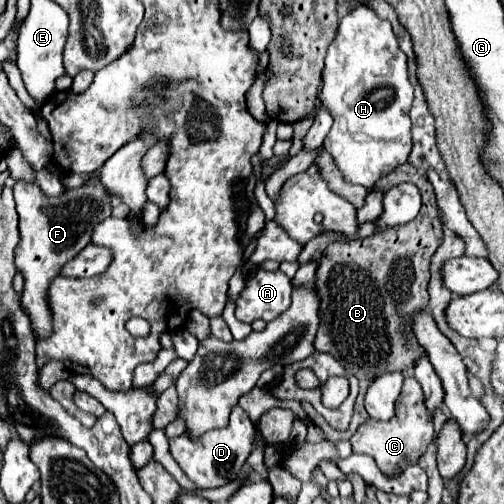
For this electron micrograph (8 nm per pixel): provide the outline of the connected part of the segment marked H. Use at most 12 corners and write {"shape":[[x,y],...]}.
{"shape":[[359,4],[325,58],[325,150],[373,188],[411,152],[413,86]]}

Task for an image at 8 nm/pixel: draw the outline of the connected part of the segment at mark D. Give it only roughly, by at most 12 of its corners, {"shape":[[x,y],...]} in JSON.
{"shape":[[239,406],[225,428],[173,438],[173,458],[197,488],[239,478],[253,422]]}

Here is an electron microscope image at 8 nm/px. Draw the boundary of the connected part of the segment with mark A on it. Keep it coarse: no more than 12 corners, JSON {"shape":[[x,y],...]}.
{"shape":[[257,270],[237,298],[237,320],[273,320],[291,280]]}

